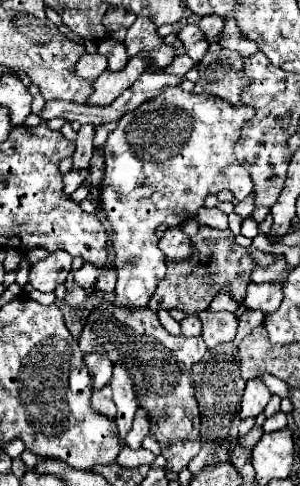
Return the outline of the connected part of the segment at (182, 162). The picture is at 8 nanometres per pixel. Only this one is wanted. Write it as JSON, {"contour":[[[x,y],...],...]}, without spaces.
{"contour":[[[167,87],[159,97],[145,101],[139,105],[135,113],[127,113],[119,119],[115,131],[109,133],[107,143],[103,147],[105,157],[105,177],[101,191],[101,207],[109,223],[113,225],[113,253],[115,253],[115,271],[117,271],[117,287],[115,287],[115,307],[127,309],[143,309],[149,305],[153,291],[159,281],[165,277],[165,255],[157,247],[155,229],[161,223],[185,223],[194,218],[207,195],[215,195],[221,189],[229,189],[237,201],[243,201],[251,195],[253,183],[249,173],[237,163],[233,153],[235,143],[241,137],[241,129],[247,121],[251,121],[255,109],[249,105],[231,105],[221,97],[211,93],[197,95],[187,93],[181,87]]]}

